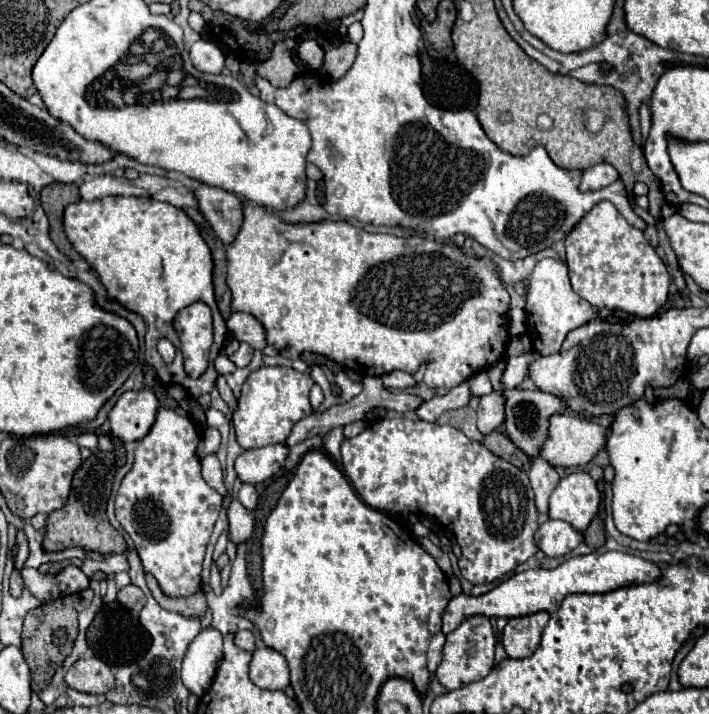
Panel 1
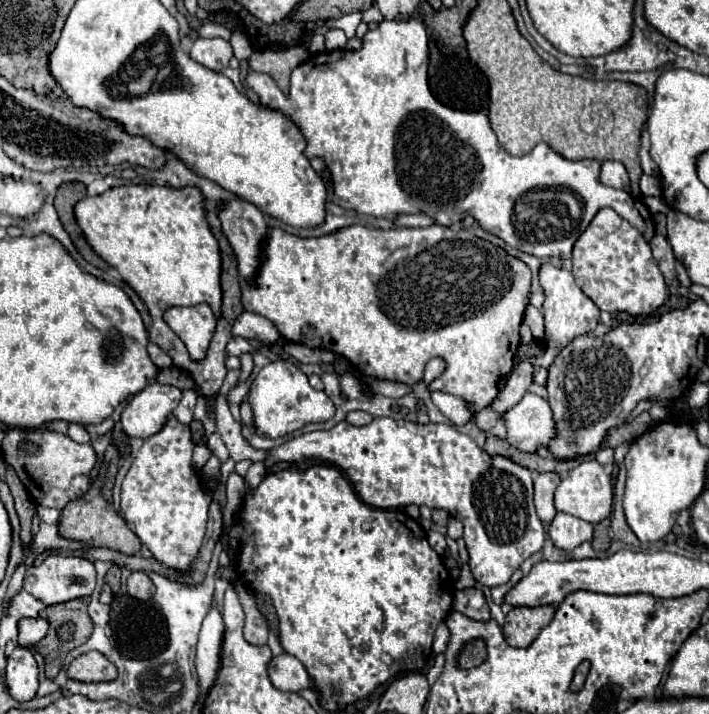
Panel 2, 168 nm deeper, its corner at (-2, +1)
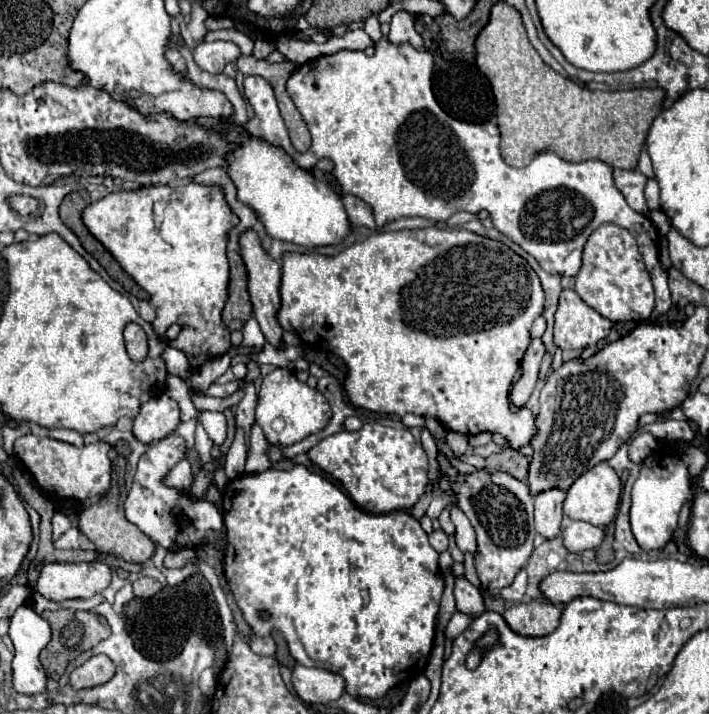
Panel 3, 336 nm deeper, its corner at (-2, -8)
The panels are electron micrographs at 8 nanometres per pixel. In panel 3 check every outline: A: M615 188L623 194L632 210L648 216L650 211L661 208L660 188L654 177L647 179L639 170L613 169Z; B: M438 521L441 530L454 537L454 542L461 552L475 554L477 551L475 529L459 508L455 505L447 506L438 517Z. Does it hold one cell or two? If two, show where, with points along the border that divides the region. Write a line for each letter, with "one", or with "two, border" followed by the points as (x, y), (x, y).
A: two, border (648, 179), (644, 185), (643, 197), (646, 206), (650, 210)
B: two, border (451, 505), (449, 517), (455, 529), (453, 536)

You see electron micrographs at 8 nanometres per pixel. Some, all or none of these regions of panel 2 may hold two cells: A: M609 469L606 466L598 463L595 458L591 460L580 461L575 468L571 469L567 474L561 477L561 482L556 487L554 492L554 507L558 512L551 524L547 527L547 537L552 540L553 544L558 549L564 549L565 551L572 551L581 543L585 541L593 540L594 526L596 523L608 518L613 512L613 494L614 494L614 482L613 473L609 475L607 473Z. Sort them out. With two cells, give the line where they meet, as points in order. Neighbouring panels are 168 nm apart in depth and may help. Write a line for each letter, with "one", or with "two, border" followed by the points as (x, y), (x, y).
A: two, border (558, 512), (568, 512), (585, 519), (593, 526)

